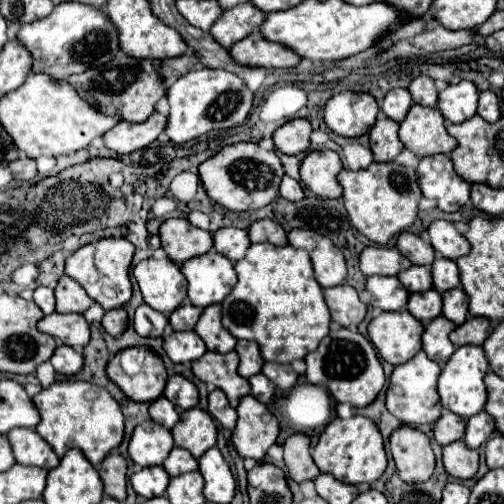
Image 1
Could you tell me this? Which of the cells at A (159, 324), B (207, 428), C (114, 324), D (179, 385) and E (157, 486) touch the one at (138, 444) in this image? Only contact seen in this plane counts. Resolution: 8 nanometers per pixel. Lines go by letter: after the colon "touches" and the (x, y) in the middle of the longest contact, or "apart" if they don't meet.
A: apart
B: touches (173, 438)
C: apart
D: apart
E: touches (149, 466)

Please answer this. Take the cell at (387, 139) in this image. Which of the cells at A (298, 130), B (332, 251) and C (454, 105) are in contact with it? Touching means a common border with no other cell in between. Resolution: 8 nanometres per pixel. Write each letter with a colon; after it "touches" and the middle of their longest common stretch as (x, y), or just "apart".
A: apart
B: apart
C: apart

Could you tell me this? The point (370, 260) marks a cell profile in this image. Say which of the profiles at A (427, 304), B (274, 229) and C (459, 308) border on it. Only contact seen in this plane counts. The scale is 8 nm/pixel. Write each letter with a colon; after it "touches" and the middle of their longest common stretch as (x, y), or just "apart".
A: apart
B: apart
C: apart

